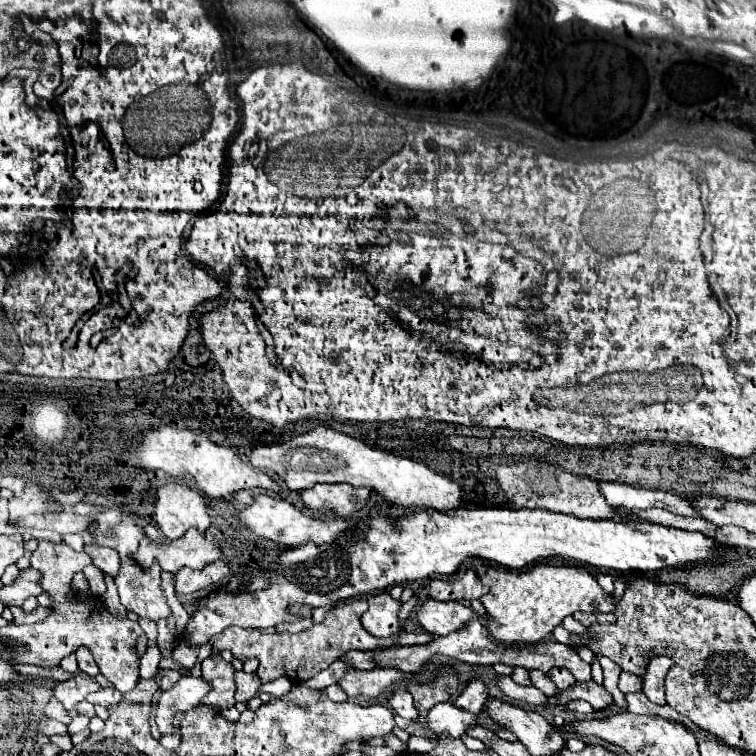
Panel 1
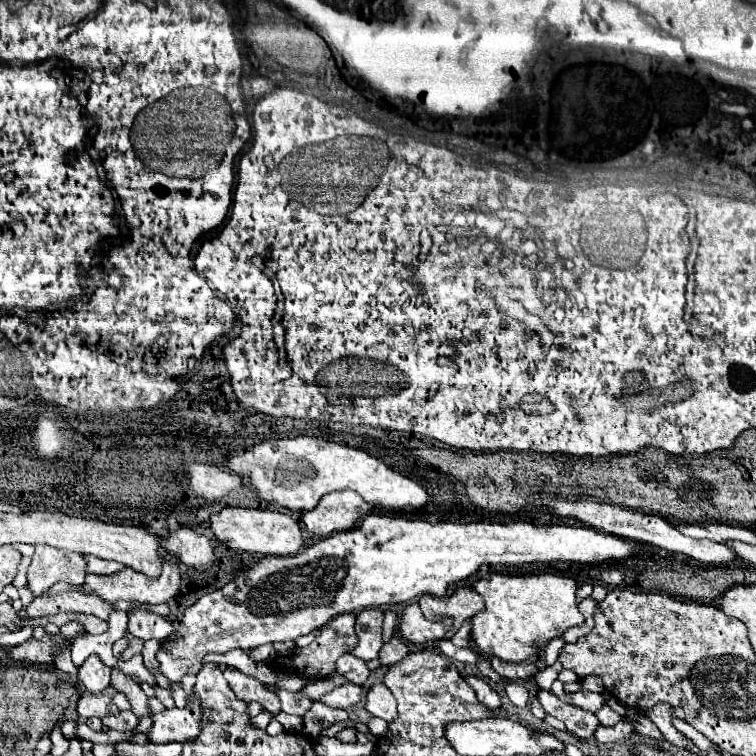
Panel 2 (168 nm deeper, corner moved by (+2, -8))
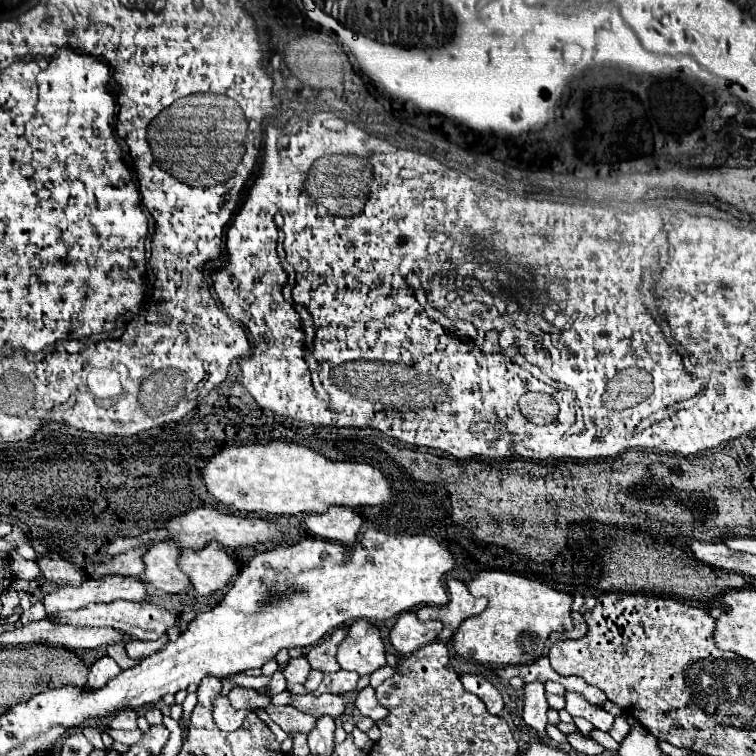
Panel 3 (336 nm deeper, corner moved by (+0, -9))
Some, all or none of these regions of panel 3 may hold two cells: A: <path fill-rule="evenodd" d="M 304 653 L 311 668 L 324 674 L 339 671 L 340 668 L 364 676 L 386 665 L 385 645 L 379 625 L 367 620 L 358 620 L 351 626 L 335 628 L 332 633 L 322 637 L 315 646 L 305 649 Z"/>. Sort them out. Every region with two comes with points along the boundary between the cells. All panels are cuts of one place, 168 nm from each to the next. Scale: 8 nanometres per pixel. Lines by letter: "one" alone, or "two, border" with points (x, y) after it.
A: two, border (348, 626), (349, 633), (347, 638), (338, 647), (336, 653), (336, 660), (340, 667)

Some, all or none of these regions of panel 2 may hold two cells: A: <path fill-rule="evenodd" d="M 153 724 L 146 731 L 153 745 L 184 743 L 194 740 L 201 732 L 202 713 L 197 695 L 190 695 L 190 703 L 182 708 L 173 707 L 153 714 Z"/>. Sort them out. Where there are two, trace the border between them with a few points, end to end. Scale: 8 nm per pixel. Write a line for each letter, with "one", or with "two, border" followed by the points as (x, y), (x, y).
A: one

